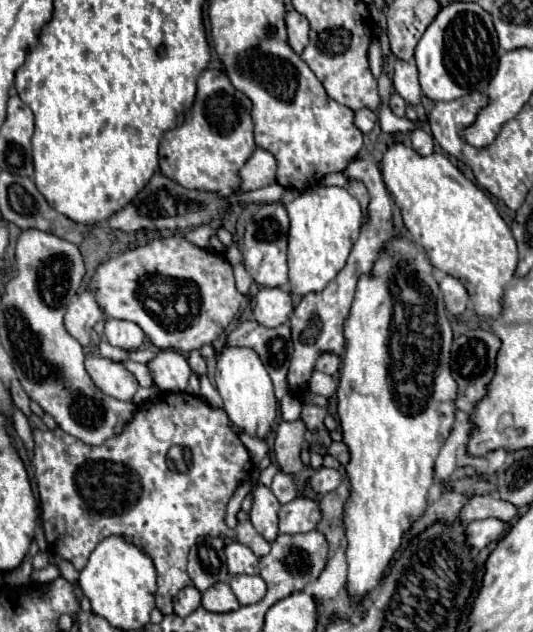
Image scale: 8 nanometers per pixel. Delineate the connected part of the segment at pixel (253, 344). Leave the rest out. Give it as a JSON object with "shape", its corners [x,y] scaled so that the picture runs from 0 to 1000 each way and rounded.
{"shape":[[[454,508],[435,527],[424,533],[428,546],[450,546],[477,552],[492,574],[499,578],[507,600],[518,616],[522,634],[540,622],[537,590],[540,574],[548,565],[548,536],[544,536],[544,514],[533,511],[525,517],[492,517],[480,508]]]}

